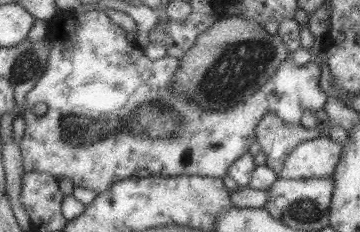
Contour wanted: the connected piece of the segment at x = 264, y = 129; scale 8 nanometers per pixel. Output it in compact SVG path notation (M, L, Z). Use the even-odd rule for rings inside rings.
M273 112L264 113L254 132L261 153L265 154L264 164L276 174L281 171L285 158L298 143L319 136L317 128L309 129L297 124L290 126L282 123Z

